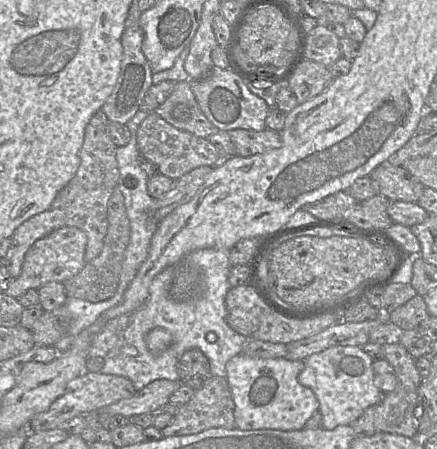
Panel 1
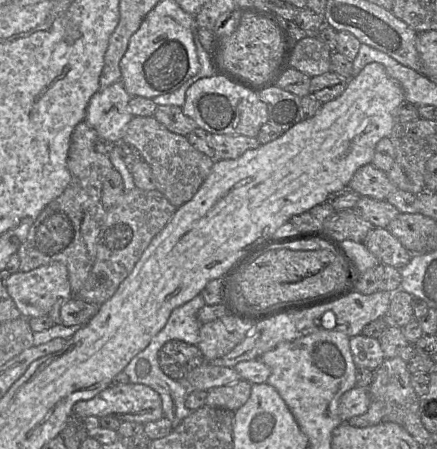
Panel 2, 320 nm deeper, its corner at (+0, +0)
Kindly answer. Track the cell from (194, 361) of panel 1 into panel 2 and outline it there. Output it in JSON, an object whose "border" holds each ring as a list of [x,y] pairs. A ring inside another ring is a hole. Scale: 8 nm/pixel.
{"border":[[[179,340],[167,342],[159,352],[161,370],[171,379],[179,381],[205,361],[200,349]]]}

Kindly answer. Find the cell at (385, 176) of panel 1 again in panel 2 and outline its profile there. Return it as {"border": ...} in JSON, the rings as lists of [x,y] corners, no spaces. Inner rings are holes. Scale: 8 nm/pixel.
{"border":[[[371,163],[360,167],[353,174],[348,186],[360,197],[366,196],[376,200],[386,200],[397,189],[385,171],[376,168]]]}

